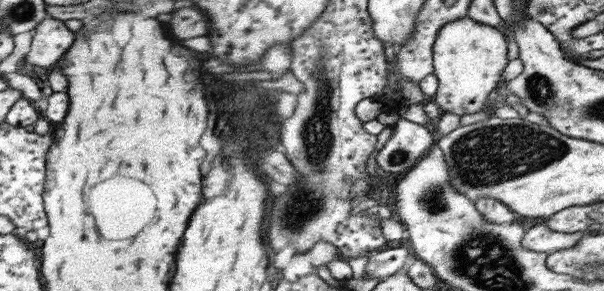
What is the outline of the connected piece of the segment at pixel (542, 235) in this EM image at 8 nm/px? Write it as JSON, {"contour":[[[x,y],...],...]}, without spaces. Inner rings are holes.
{"contour":[[[545,223],[536,224],[523,234],[521,247],[529,251],[539,251],[539,253],[553,253],[557,250],[569,249],[573,247],[584,233],[557,233],[549,231]]]}

